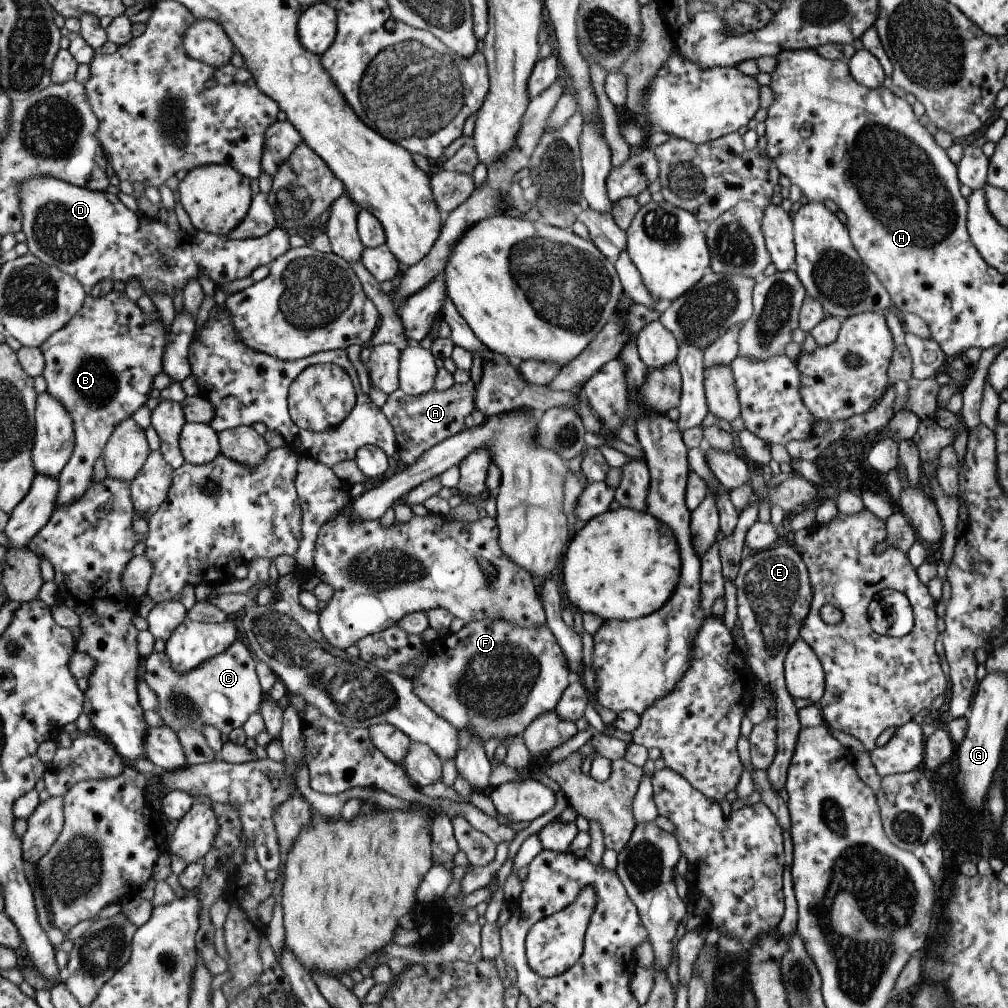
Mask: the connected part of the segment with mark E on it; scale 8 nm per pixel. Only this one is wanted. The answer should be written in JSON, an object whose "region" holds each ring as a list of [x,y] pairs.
{"region":[[[789,546],[766,549],[747,556],[733,580],[737,600],[737,619],[741,628],[747,655],[744,656],[746,669],[751,669],[754,677],[770,694],[775,702],[776,751],[766,775],[772,789],[778,793],[784,786],[786,770],[794,751],[798,730],[797,709],[794,700],[787,693],[783,662],[787,650],[798,639],[798,633],[811,602],[808,574],[799,553]]]}

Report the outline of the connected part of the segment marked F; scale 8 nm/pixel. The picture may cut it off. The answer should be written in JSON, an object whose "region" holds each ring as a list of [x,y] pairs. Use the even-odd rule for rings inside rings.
{"region":[[[479,620],[471,623],[464,623],[458,633],[445,632],[444,636],[438,636],[435,640],[427,646],[427,659],[423,668],[416,677],[410,679],[413,694],[421,703],[431,710],[436,716],[451,724],[456,730],[471,730],[473,734],[477,734],[481,738],[481,742],[485,742],[490,738],[497,738],[498,740],[507,739],[510,736],[522,735],[523,730],[533,722],[537,717],[541,716],[543,712],[551,712],[555,709],[557,702],[559,702],[563,690],[567,688],[571,682],[569,681],[569,671],[567,670],[567,662],[555,642],[553,634],[549,631],[546,625],[539,626],[539,628],[521,628],[515,626],[511,622],[505,620]]]}

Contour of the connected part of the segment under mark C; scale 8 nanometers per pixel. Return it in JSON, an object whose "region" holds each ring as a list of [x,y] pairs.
{"region":[[[239,639],[227,652],[209,658],[207,664],[185,674],[173,670],[165,650],[150,654],[145,661],[145,681],[158,697],[157,712],[175,733],[189,726],[201,731],[209,724],[230,736],[237,728],[245,727],[262,703],[264,694],[258,682],[257,664]]]}

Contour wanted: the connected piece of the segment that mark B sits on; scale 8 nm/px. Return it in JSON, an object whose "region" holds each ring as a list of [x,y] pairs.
{"region":[[[113,290],[111,294],[101,298],[93,298],[89,294],[85,306],[74,320],[40,347],[46,361],[43,376],[47,380],[48,392],[57,400],[61,400],[63,406],[69,410],[74,420],[76,434],[73,457],[59,478],[56,510],[71,506],[87,493],[94,483],[95,464],[104,456],[115,428],[132,418],[131,416],[135,416],[135,412],[145,406],[145,402],[149,400],[155,378],[164,372],[163,354],[173,329],[173,327],[167,328],[161,320],[147,320],[137,302],[133,302],[127,294]]]}

